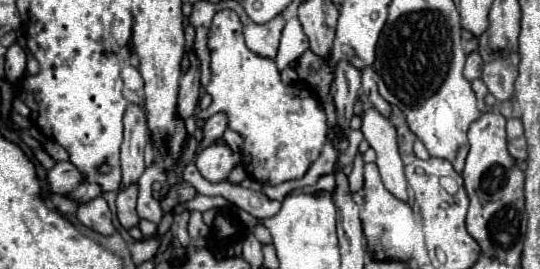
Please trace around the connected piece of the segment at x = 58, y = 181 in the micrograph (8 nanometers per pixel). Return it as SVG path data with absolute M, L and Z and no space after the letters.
M57 161L47 173L47 191L67 195L81 183L81 173L69 161Z

